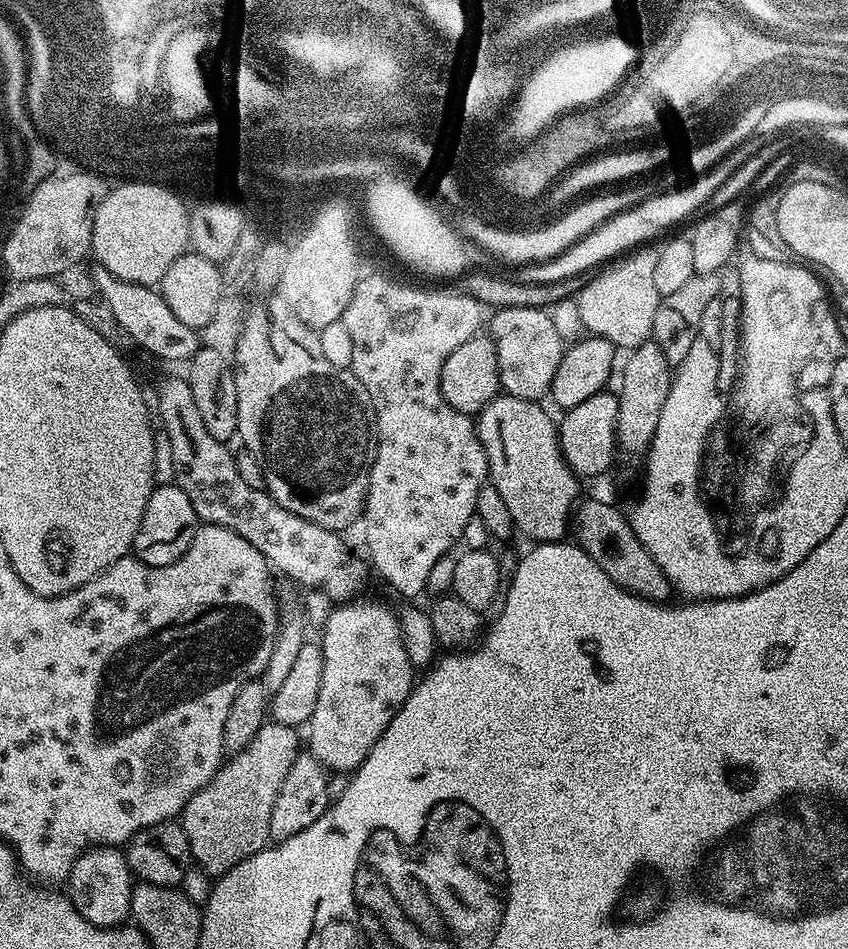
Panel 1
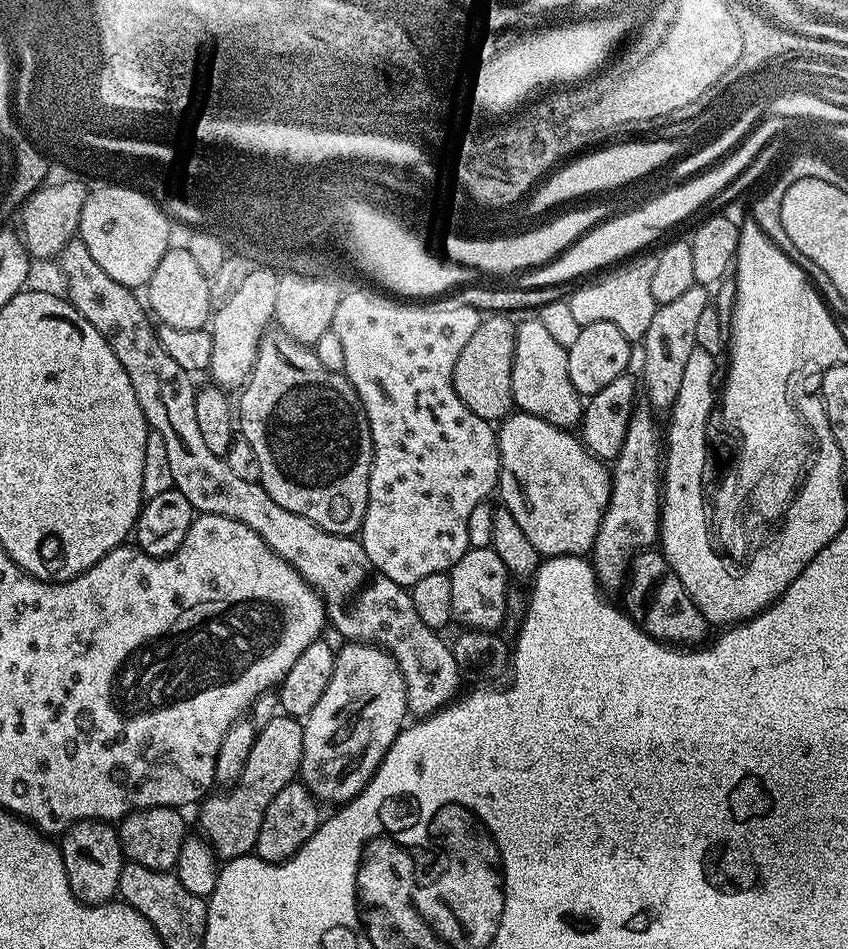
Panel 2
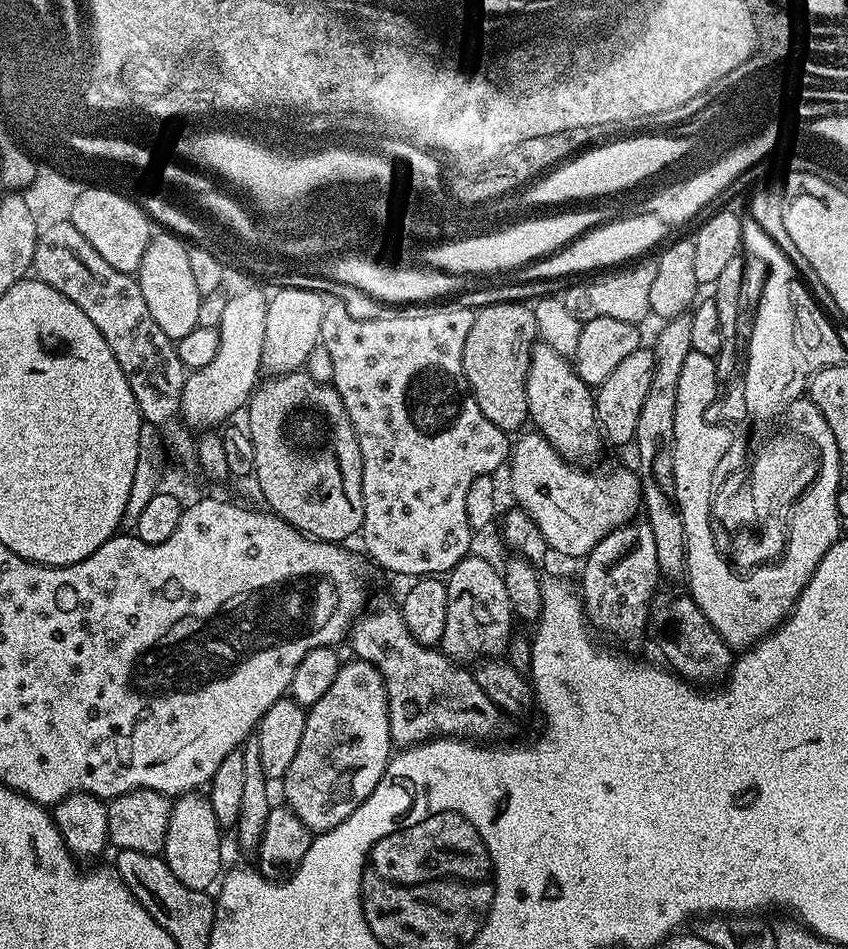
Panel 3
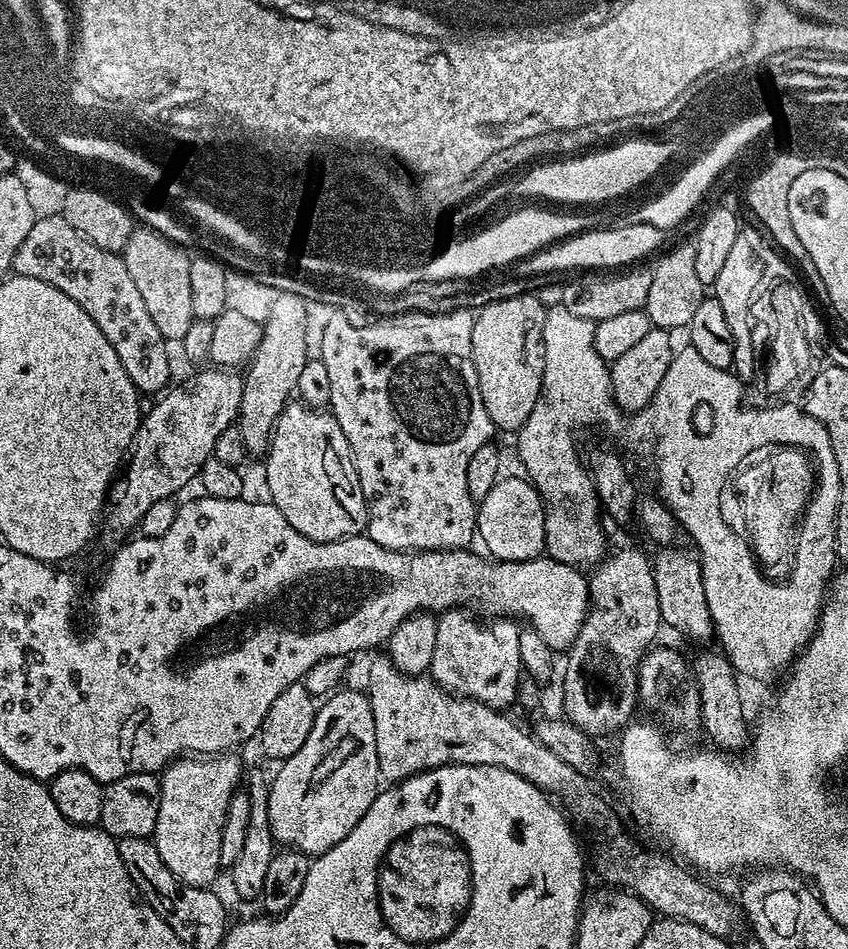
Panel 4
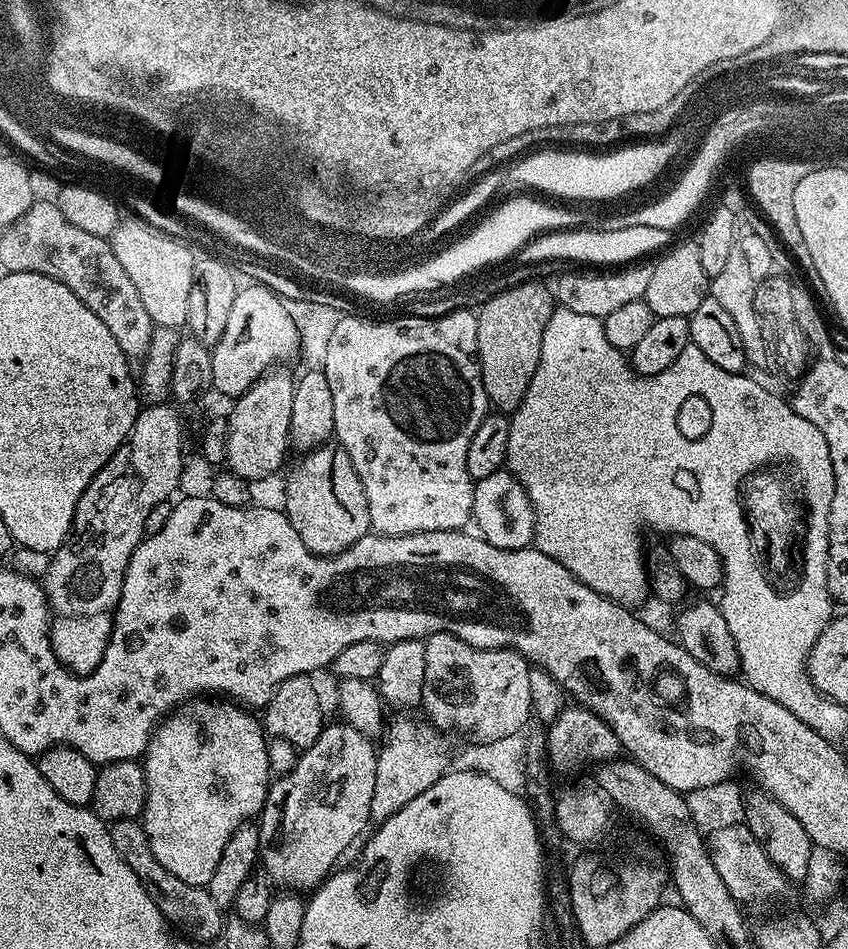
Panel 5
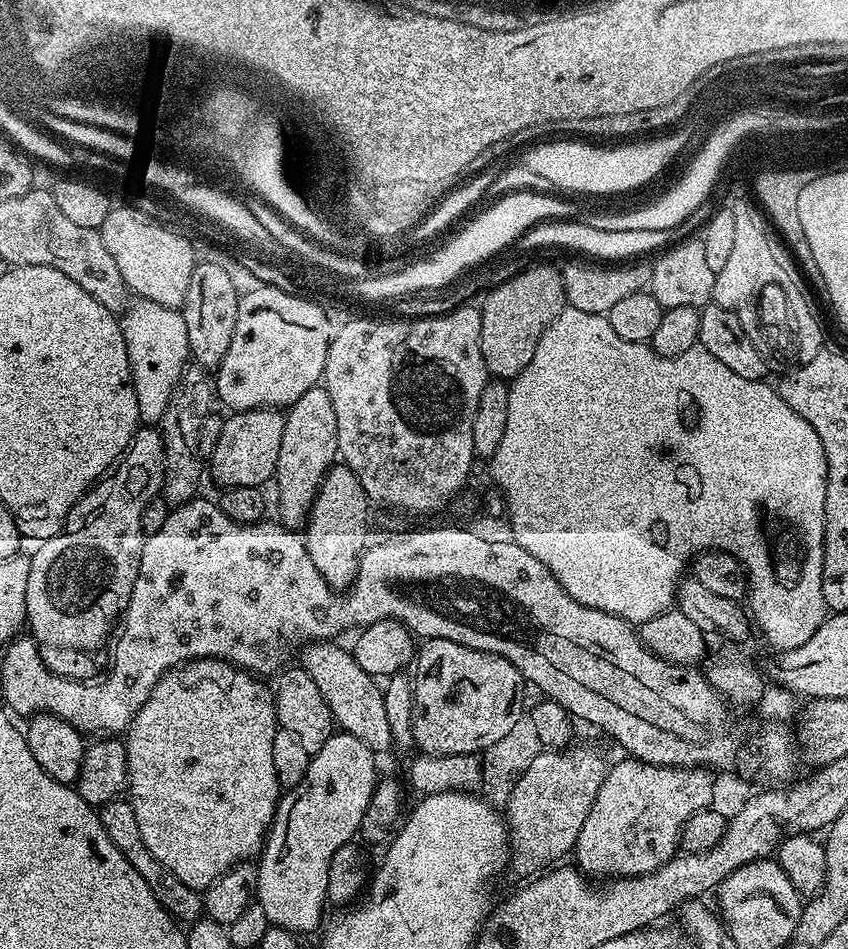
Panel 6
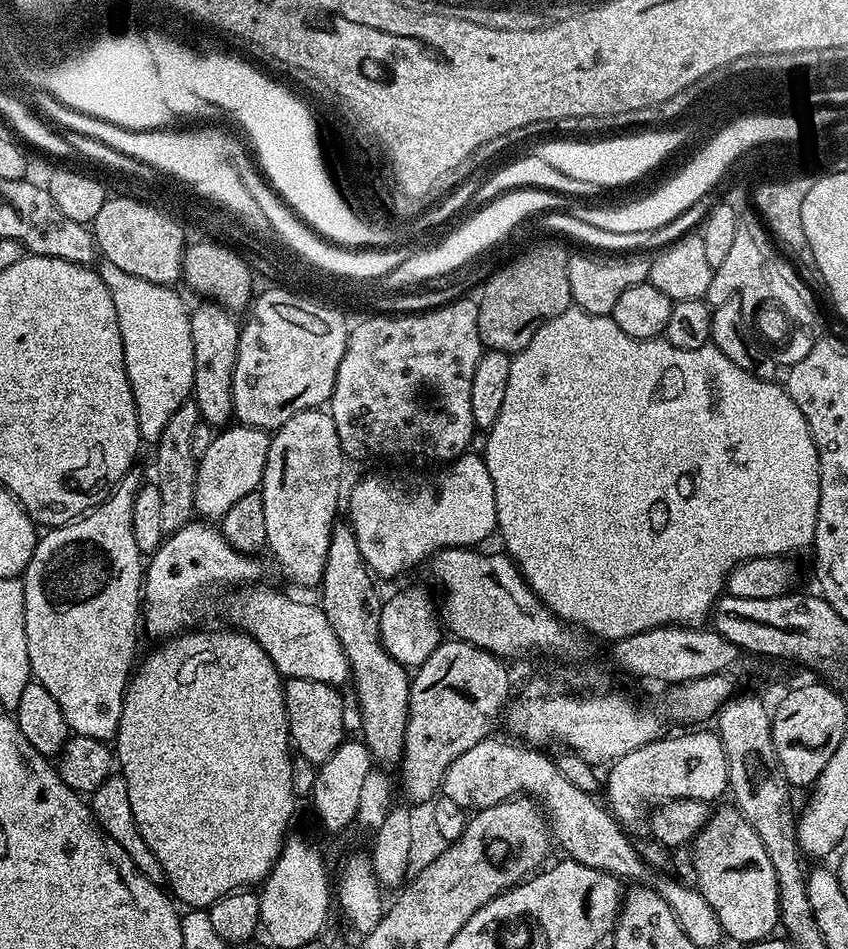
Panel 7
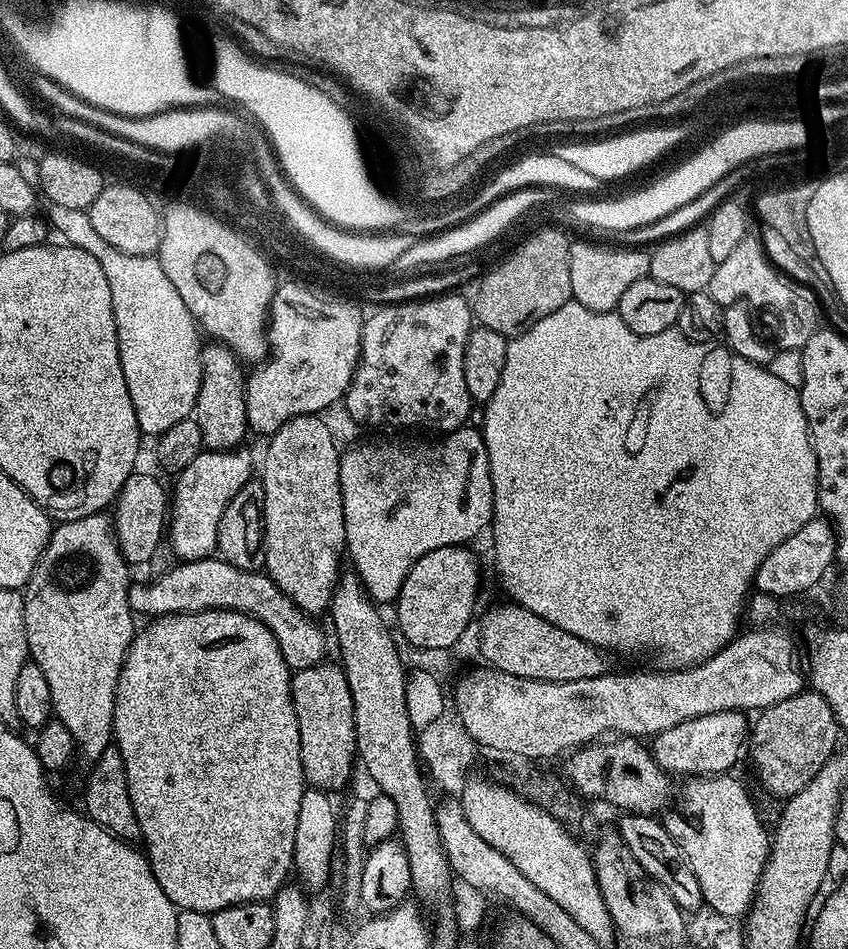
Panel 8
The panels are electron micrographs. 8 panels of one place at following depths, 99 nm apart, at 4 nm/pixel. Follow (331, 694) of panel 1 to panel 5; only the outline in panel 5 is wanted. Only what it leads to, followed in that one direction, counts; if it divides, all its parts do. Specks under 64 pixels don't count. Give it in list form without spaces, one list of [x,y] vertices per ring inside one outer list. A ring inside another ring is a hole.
[[[345,722],[337,723],[324,727],[316,741],[299,753],[300,761],[281,780],[271,781],[268,797],[264,799],[264,809],[258,817],[259,867],[273,885],[284,890],[304,894],[319,888],[337,867],[336,859],[351,846],[352,840],[361,839],[360,831],[369,827],[372,819],[370,798],[374,798],[377,749],[373,741],[354,726]]]

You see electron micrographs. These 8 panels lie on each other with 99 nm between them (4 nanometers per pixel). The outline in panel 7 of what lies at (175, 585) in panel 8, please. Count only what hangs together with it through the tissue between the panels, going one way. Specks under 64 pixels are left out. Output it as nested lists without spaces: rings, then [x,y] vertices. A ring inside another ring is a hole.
[[[250,586],[228,604],[228,616],[235,629],[244,631],[259,642],[275,668],[285,679],[309,678],[341,687],[351,677],[351,664],[325,612],[315,603],[296,601],[270,588]]]

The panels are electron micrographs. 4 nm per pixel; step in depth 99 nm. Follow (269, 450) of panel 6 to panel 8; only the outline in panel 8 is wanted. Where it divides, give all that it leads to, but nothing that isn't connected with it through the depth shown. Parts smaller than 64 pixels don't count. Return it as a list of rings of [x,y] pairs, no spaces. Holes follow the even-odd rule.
[[[201,450],[175,477],[176,489],[170,492],[170,523],[166,528],[166,540],[172,543],[170,552],[177,561],[200,560],[216,552],[218,522],[230,506],[230,498],[253,479],[252,456],[245,450],[209,452]]]

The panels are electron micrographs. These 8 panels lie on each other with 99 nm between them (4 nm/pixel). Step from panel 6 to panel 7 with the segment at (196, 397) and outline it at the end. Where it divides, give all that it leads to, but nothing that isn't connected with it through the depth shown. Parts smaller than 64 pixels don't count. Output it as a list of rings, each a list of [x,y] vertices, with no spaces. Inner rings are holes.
[[[189,400],[174,412],[166,429],[156,443],[156,476],[154,482],[158,486],[161,499],[161,527],[165,535],[172,535],[191,523],[195,515],[194,486],[197,484],[198,457],[193,453],[194,426],[199,424],[200,412],[195,401]]]

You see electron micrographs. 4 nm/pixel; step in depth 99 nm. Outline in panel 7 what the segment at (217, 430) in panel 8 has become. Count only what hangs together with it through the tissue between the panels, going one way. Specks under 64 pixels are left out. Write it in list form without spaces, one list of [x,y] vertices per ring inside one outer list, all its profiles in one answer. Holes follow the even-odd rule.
[[[200,302],[200,305],[193,307],[190,312],[190,334],[194,342],[194,382],[191,399],[195,401],[201,421],[211,424],[216,430],[223,429],[234,416],[232,383],[241,325],[238,320],[236,324],[232,316],[235,315],[223,304],[215,302]]]

